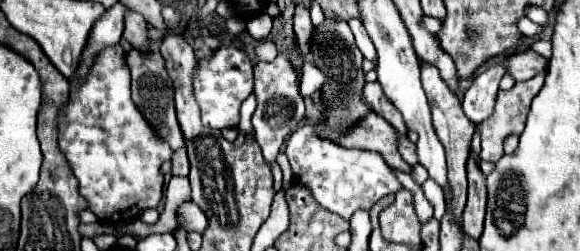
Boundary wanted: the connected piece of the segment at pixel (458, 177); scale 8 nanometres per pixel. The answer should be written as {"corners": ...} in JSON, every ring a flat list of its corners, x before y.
{"corners":[[422,64,422,88,426,92,430,110,432,110,432,122,434,122,434,130,438,132,438,138,442,140,442,146,446,150,446,162,448,162,448,180,452,186,452,200,450,200,450,208,454,212,456,218,462,216,464,204,466,204,466,160,470,156,470,140,476,132,476,124,470,122,460,106,460,100,456,98,454,92,450,92,448,84,440,78,438,68,430,66,430,64]]}

